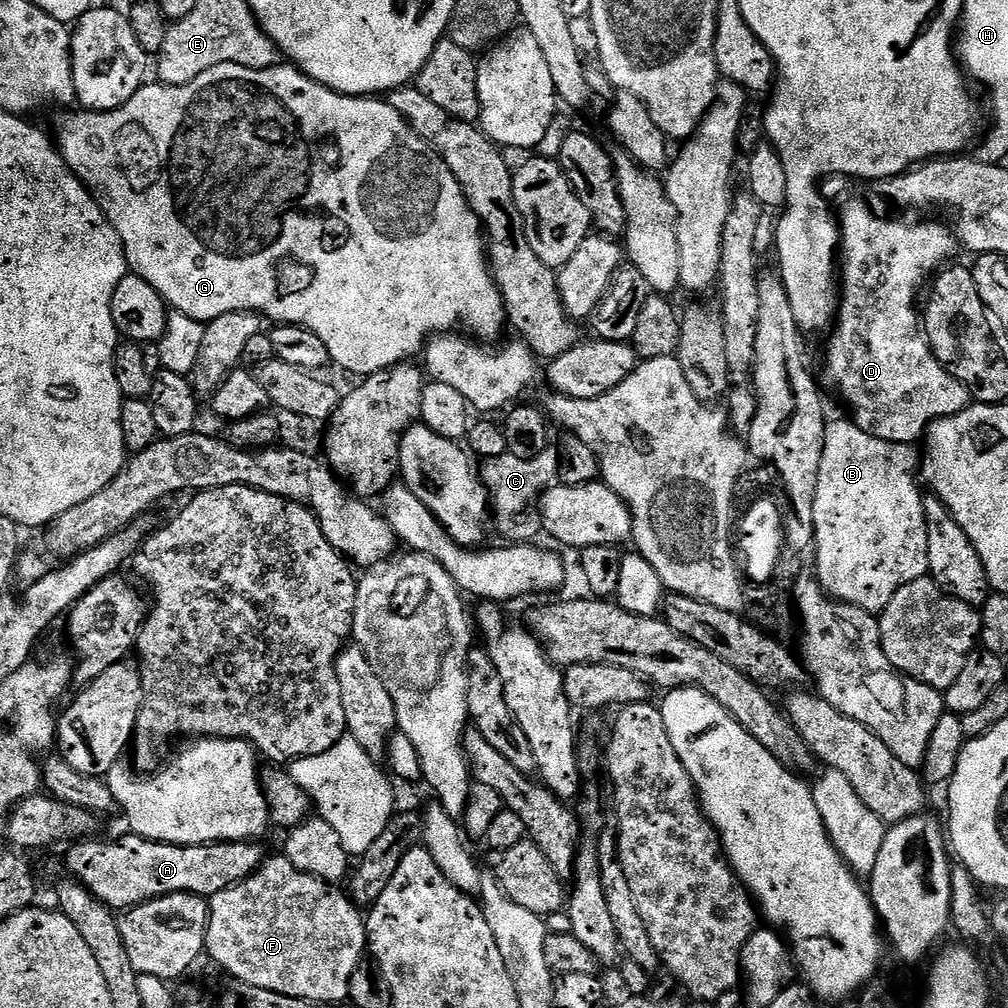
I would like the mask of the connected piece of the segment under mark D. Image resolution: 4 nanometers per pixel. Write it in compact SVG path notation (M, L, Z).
M849 199L844 209L840 212L840 236L842 241L842 255L838 260L838 284L842 291L838 296L838 311L834 317L834 327L831 329L832 337L828 340L828 353L824 356L824 376L828 379L828 384L836 388L836 392L848 403L851 419L866 434L874 434L874 438L882 438L886 442L898 442L899 444L915 445L927 433L928 427L936 420L941 420L947 416L953 416L967 408L970 403L970 393L968 387L958 378L954 378L938 362L938 358L932 352L932 347L928 344L928 338L921 331L922 316L916 312L916 299L920 296L920 287L924 284L924 279L935 277L949 263L948 260L958 249L958 241L955 231L947 223L944 224L907 224L904 220L887 220L884 216L879 216L870 205L864 200Z

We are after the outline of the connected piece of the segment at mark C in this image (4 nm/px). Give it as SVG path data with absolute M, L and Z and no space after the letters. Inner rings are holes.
M552 446L538 454L538 458L518 458L507 451L498 458L483 461L478 475L488 490L494 518L498 520L501 534L508 539L505 541L532 542L537 539L536 535L541 535L542 524L534 518L534 505L545 490L557 483L561 467L560 453Z

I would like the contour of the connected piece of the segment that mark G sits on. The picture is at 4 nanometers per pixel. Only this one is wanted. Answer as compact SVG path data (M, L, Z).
M223 64L214 66L214 70L206 70L206 74L198 74L194 82L183 84L182 86L170 86L159 82L145 83L144 87L136 91L131 98L123 104L121 108L116 108L112 112L89 112L87 110L72 110L69 116L64 116L60 120L60 140L58 139L58 151L64 157L69 170L85 184L92 197L98 202L102 214L110 222L113 233L119 238L122 251L128 259L129 269L143 278L146 283L154 288L164 299L169 309L177 313L189 316L190 319L207 322L218 318L222 314L230 314L231 311L255 312L261 317L272 319L276 324L301 324L303 328L309 328L322 342L326 342L328 359L340 368L345 368L348 372L353 372L356 378L372 376L375 372L381 372L387 368L392 368L395 364L402 364L419 357L423 353L430 337L433 334L448 334L461 324L465 328L465 333L471 334L477 341L492 342L496 335L503 328L506 328L506 311L504 299L496 285L496 279L492 277L492 269L486 255L486 237L483 228L480 227L480 219L472 213L472 208L464 196L463 188L458 179L451 173L450 166L443 158L436 154L434 149L423 140L412 129L411 125L404 120L402 114L389 104L384 98L361 98L359 96L341 96L338 92L331 92L329 88L311 80L305 76L299 68L295 66L277 66L266 70L250 70L241 64Z

